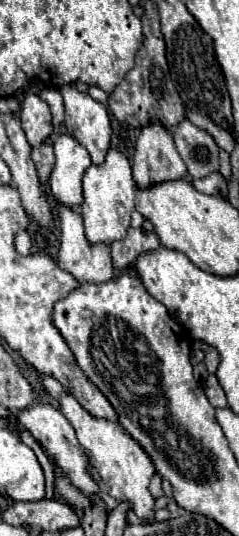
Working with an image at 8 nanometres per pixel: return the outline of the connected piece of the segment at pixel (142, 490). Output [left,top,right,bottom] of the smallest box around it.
[60,394,156,520]

